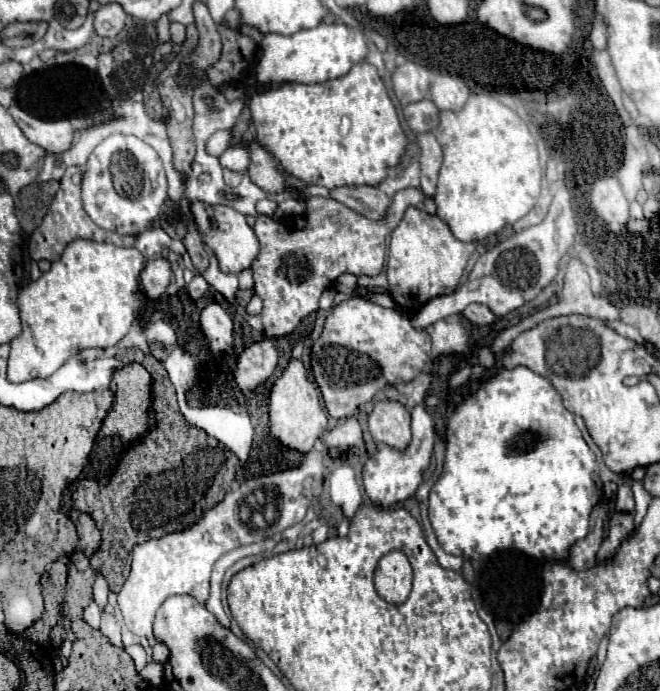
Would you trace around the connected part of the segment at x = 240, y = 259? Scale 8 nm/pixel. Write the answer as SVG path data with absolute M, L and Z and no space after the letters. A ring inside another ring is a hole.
M193 202L191 212L195 216L195 224L199 228L201 238L205 240L207 248L211 248L213 254L217 256L221 272L239 274L251 268L255 256L259 254L259 240L241 212L233 210L231 206L207 206L203 202Z

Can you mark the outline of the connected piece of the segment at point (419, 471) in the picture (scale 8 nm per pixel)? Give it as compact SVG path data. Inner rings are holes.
M417 404L413 408L411 418L413 418L413 440L407 450L399 452L399 450L393 450L389 446L381 444L381 446L377 446L375 456L365 462L363 488L365 488L367 496L377 506L389 508L389 506L395 506L395 504L411 498L411 494L415 494L417 486L423 480L423 470L431 462L431 444L433 444L433 436L435 436L435 428L431 424L431 418L425 416L425 408L421 404Z

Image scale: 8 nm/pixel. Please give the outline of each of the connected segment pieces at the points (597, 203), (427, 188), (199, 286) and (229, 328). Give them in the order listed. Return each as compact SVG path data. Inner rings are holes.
M613 176L599 178L593 184L591 206L607 224L625 224L629 220L629 202Z
M425 132L425 134L417 134L417 144L421 148L419 152L419 168L421 168L421 190L427 196L435 194L435 186L437 186L437 174L443 162L441 156L441 146L435 140L433 132Z
M195 274L195 278L191 280L191 284L187 286L187 290L189 290L189 296L193 298L193 300L199 300L205 292L208 291L209 284L205 282L205 278L201 276L201 274Z
M211 302L205 306L199 324L211 354L219 356L233 348L233 322L220 304Z

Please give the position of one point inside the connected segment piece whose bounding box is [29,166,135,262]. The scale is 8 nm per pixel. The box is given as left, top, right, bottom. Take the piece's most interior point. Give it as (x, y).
(66, 220)

